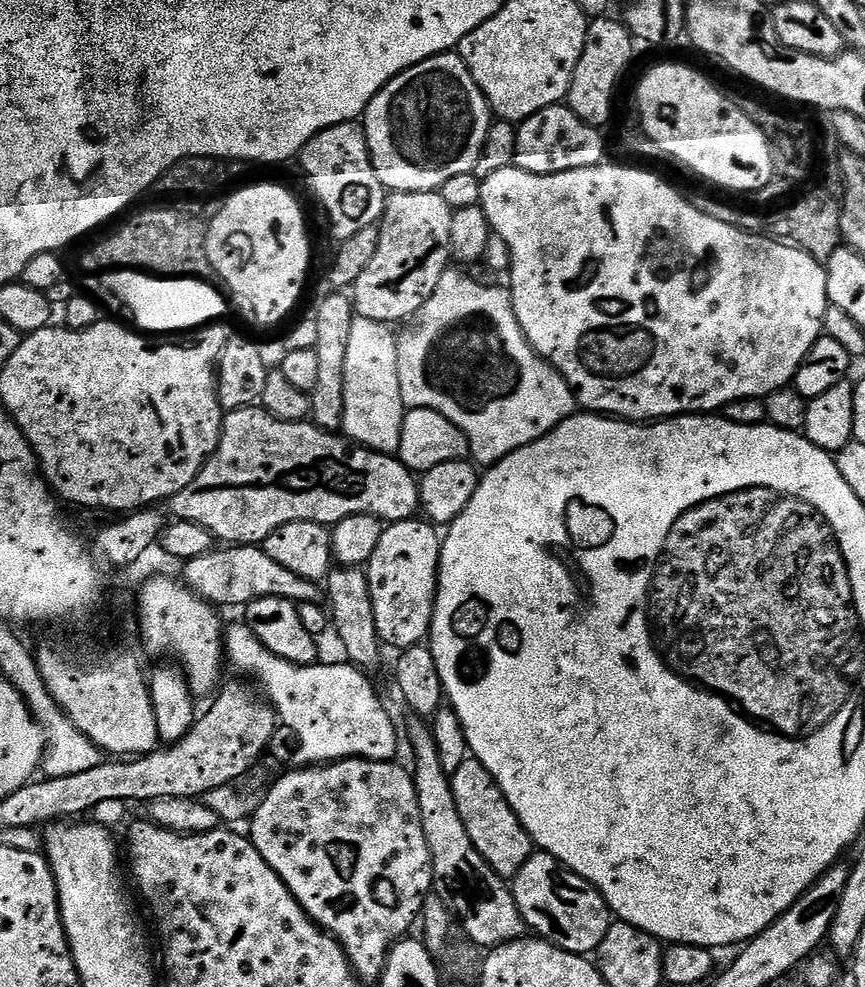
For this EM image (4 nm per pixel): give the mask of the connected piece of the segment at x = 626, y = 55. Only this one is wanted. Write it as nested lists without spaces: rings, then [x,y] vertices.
[[[596,18],[589,23],[582,58],[578,58],[578,66],[574,70],[566,101],[568,107],[574,110],[574,114],[582,118],[582,122],[598,129],[603,129],[604,123],[612,116],[612,99],[616,96],[616,83],[623,78],[624,71],[632,60],[632,44],[634,45],[632,31],[623,19],[608,19]]]

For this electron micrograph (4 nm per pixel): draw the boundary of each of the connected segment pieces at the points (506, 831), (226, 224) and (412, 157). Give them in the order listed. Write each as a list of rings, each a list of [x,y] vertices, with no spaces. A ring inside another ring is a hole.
[[[469,758],[458,766],[456,772],[451,773],[454,802],[458,802],[458,814],[462,814],[462,822],[466,825],[466,834],[470,834],[470,842],[486,858],[486,862],[498,875],[511,878],[522,870],[522,866],[532,857],[534,845],[528,836],[528,831],[514,814],[510,802],[496,785],[496,780],[482,766],[482,762]]]
[[[252,184],[249,188],[240,188],[220,209],[216,212],[212,224],[207,225],[208,237],[206,238],[206,254],[210,258],[210,266],[222,279],[233,297],[236,296],[256,315],[256,320],[260,324],[280,324],[296,308],[296,303],[300,300],[300,295],[304,292],[304,279],[308,276],[308,263],[312,260],[312,252],[308,249],[308,228],[304,225],[304,212],[300,209],[300,204],[283,188],[280,184]]]
[[[455,51],[442,52],[438,56],[431,56],[429,60],[418,62],[412,68],[408,68],[402,74],[398,74],[384,87],[377,96],[368,104],[362,117],[364,137],[368,140],[368,152],[372,155],[372,165],[378,174],[378,178],[384,184],[385,189],[392,192],[434,192],[439,190],[447,180],[458,174],[466,174],[473,171],[478,162],[478,154],[482,150],[482,142],[486,142],[486,130],[490,123],[490,109],[488,99],[482,94],[482,90],[474,82],[470,70],[464,59]]]

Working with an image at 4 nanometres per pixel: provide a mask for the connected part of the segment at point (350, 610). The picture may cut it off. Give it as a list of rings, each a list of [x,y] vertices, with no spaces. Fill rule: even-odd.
[[[343,566],[333,567],[332,571],[329,572],[326,581],[326,600],[327,600],[327,596],[328,596],[328,604],[329,604],[329,605],[327,604],[327,607],[330,609],[330,620],[331,623],[334,625],[334,632],[336,628],[336,636],[338,639],[340,639],[340,644],[342,647],[344,647],[345,654],[349,656],[349,657],[348,656],[345,657],[347,657],[347,659],[351,661],[351,663],[355,665],[355,667],[361,670],[369,670],[368,668],[374,667],[375,664],[378,663],[380,660],[380,648],[382,649],[382,641],[380,639],[380,635],[378,634],[378,626],[374,622],[374,602],[372,601],[372,595],[370,594],[370,586],[368,585],[367,571],[365,571],[363,567],[359,567],[359,568],[345,568]]]

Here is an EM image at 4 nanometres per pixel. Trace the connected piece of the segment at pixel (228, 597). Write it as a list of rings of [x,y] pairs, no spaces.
[[[220,546],[202,558],[194,558],[183,565],[182,583],[185,588],[213,606],[240,604],[247,606],[258,598],[286,598],[297,602],[317,602],[322,588],[317,581],[298,578],[286,566],[274,562],[260,546]]]

